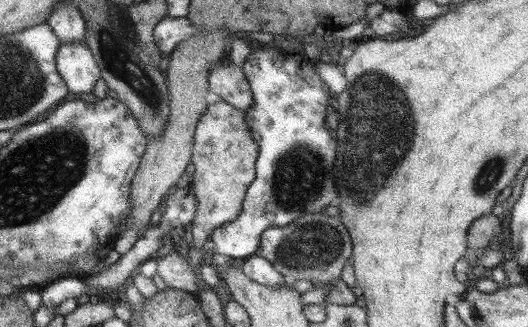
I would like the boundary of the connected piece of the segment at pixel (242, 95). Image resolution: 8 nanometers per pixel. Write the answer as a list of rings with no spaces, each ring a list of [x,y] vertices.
[[[224,61],[215,65],[207,74],[207,86],[232,107],[245,112],[253,105],[253,94],[242,69]]]

